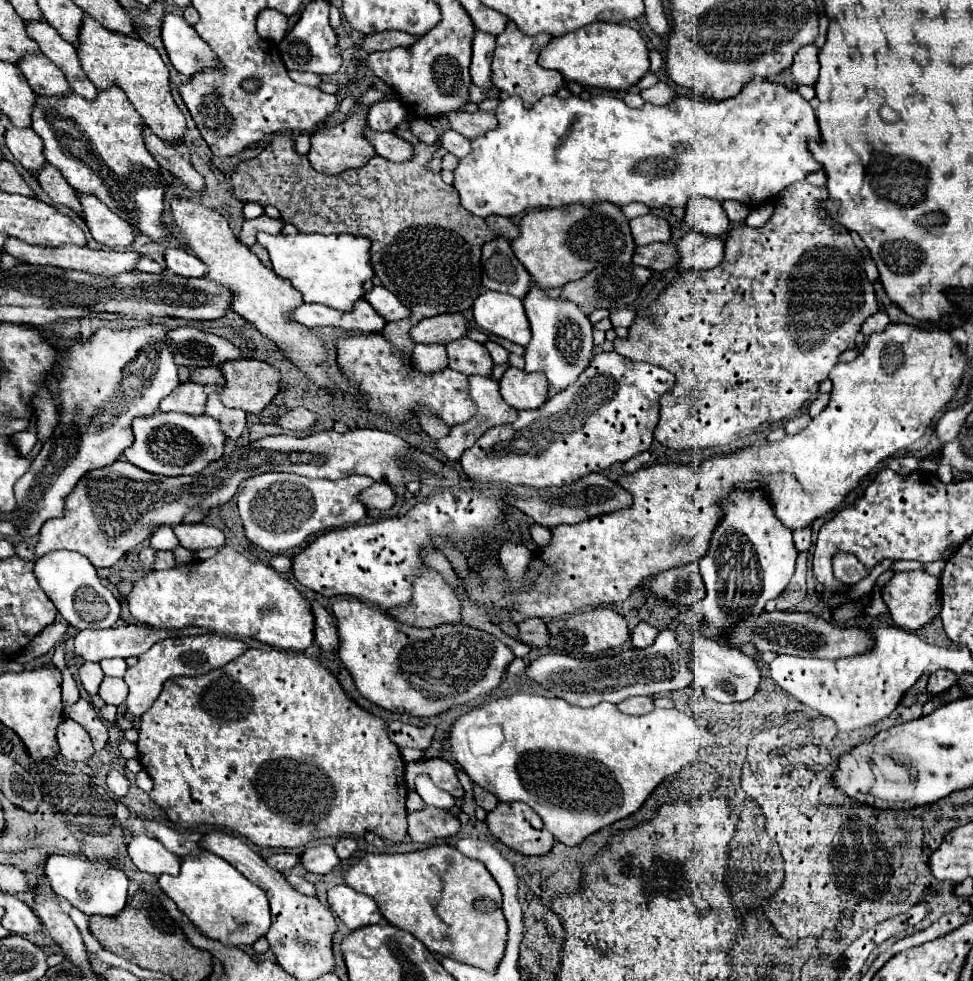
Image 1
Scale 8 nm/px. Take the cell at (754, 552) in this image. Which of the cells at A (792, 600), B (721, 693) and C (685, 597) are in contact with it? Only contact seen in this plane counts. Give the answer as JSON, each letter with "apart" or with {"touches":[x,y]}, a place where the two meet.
{"A":{"touches":[787,583]},"B":{"touches":[699,633]},"C":{"touches":[702,579]}}

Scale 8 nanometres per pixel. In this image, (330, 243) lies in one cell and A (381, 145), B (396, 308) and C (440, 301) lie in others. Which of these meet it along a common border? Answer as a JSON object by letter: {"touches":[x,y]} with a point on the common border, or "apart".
{"A":"apart","B":{"touches":[367,292]},"C":{"touches":[351,234]}}

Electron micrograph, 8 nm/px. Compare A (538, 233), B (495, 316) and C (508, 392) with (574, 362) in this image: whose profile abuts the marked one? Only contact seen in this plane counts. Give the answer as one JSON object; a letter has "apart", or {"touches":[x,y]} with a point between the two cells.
{"A":{"touches":[538,286]},"B":{"touches":[528,321]},"C":{"touches":[540,373]}}

